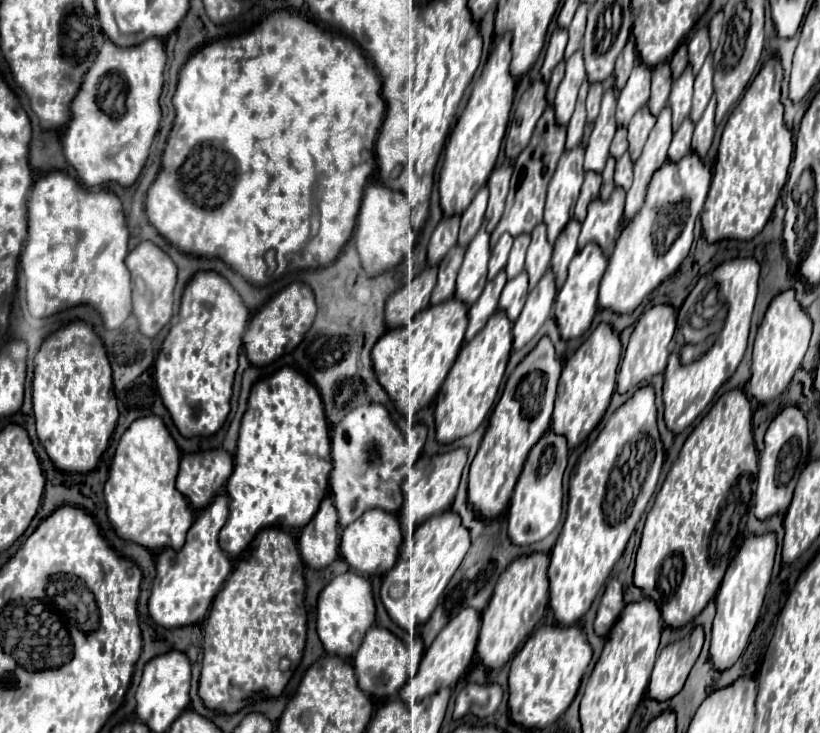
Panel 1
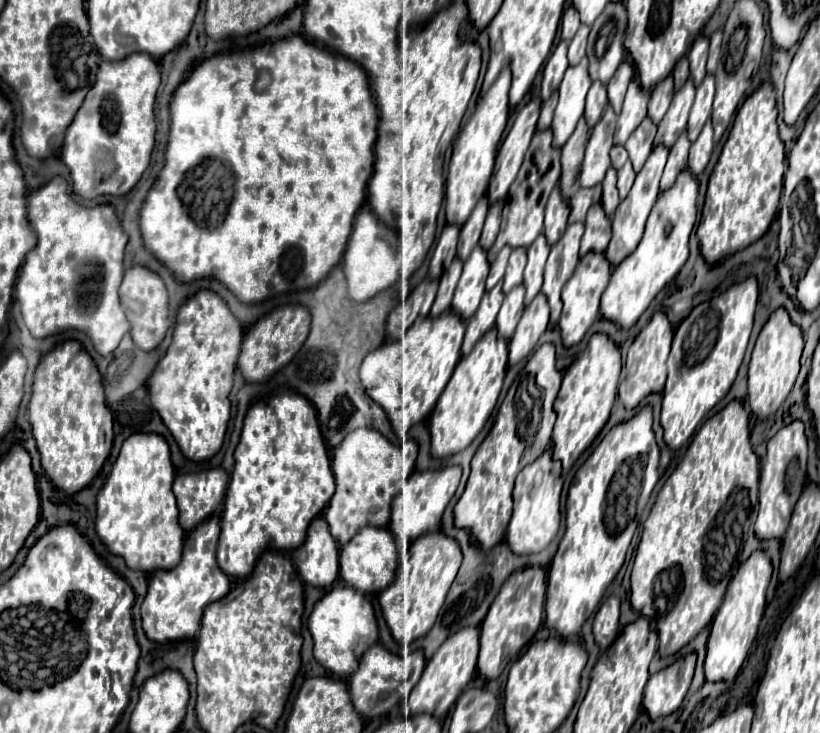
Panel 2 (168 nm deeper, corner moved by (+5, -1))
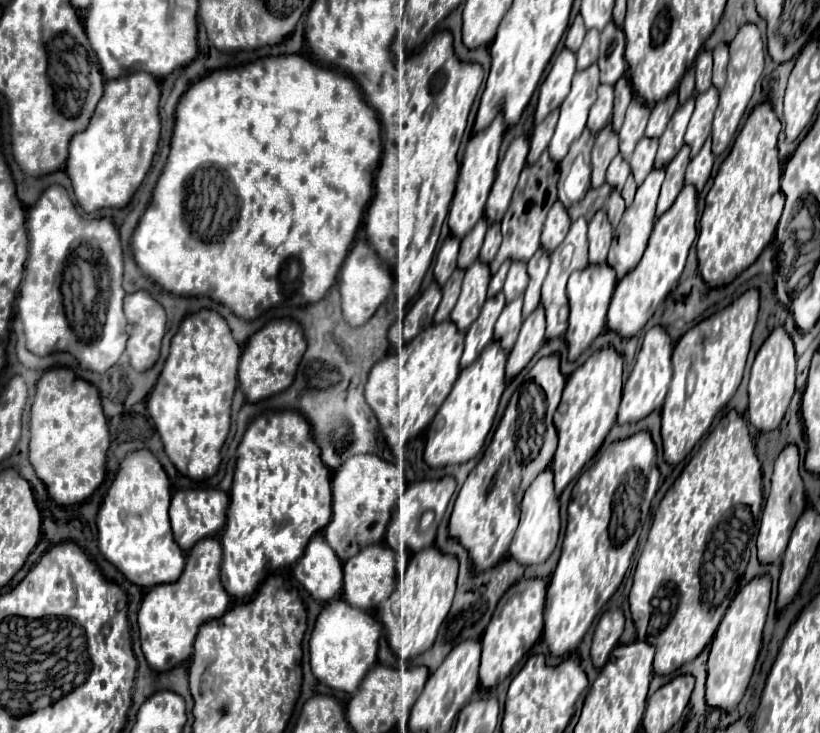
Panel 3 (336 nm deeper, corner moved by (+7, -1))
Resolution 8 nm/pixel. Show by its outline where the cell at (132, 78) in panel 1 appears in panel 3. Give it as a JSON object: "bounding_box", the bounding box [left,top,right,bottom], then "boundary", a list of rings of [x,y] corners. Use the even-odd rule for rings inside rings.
{"bounding_box":[65,72,159,212],"boundary":[[[133,72],[123,78],[107,80],[103,98],[99,100],[89,124],[85,130],[77,132],[69,144],[69,158],[65,162],[65,172],[71,178],[75,198],[85,212],[93,212],[99,208],[123,208],[131,200],[133,192],[143,182],[153,154],[157,152],[159,142],[159,80],[147,72]]]}

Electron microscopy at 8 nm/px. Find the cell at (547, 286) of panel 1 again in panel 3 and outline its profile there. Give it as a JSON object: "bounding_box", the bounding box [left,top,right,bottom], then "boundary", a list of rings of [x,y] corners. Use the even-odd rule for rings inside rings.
{"bounding_box":[507,304,545,380],"boundary":[[[539,304],[531,316],[523,322],[519,338],[513,346],[513,350],[509,352],[507,358],[507,378],[511,380],[513,376],[517,376],[533,358],[533,354],[541,348],[545,338],[545,310]]]}

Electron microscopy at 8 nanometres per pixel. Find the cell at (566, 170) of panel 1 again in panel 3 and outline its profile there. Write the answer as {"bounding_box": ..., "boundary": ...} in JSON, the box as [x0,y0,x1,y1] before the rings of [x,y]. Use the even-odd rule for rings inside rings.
{"bounding_box":[541,202,571,252],"boundary":[[[555,202],[549,210],[549,216],[547,216],[547,222],[545,222],[545,228],[541,234],[543,250],[553,252],[563,242],[569,226],[571,226],[571,220],[567,216],[567,210],[563,208],[563,204]]]}

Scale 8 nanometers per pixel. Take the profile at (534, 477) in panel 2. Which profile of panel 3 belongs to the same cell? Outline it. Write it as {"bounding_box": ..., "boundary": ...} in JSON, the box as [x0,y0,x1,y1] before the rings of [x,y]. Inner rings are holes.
{"bounding_box":[509,468,561,566],"boundary":[[[549,468],[535,476],[535,480],[523,492],[523,500],[521,500],[519,508],[521,508],[521,520],[519,520],[519,528],[513,536],[509,554],[517,562],[523,562],[525,566],[541,564],[551,556],[551,552],[557,544],[557,538],[559,538],[559,528],[561,528],[559,500],[557,500],[557,494],[553,490],[553,474]]]}

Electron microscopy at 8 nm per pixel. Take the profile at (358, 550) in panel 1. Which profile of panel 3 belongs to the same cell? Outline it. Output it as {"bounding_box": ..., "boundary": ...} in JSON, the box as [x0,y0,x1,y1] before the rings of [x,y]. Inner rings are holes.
{"bounding_box":[343,544,395,610],"boundary":[[[371,544],[365,546],[359,554],[351,556],[343,562],[343,598],[351,602],[351,606],[359,606],[361,610],[377,608],[395,588],[395,554],[387,544]]]}

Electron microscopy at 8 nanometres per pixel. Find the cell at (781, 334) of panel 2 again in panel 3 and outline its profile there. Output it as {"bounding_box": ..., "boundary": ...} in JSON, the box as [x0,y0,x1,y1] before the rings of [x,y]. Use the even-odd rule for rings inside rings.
{"bounding_box":[747,326,795,432],"boundary":[[[777,326],[769,338],[763,342],[759,348],[753,368],[751,368],[751,378],[748,383],[748,408],[747,416],[749,422],[763,432],[775,430],[785,416],[785,410],[789,406],[789,400],[795,392],[795,346],[789,334],[785,332],[783,326]]]}

